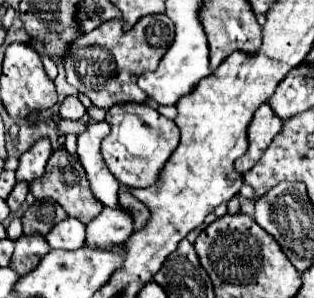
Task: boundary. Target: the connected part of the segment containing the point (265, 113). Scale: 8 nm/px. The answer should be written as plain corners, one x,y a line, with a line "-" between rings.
262,104
256,114
254,114
254,122
250,124
250,130
248,130
248,150
242,158
236,160
236,170
240,174
248,172
258,160
260,156
264,154
264,150
270,146
272,138
282,130
282,124
284,120
280,120
274,110
270,108
270,104

